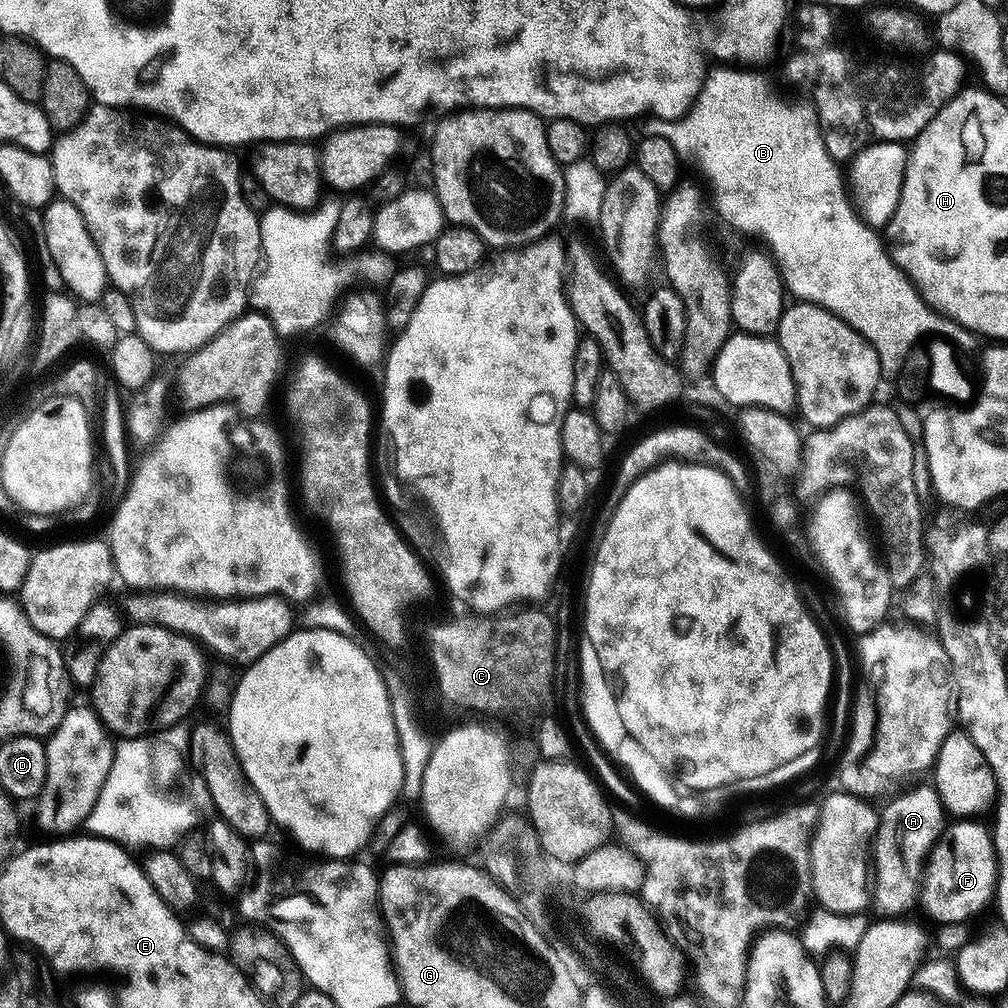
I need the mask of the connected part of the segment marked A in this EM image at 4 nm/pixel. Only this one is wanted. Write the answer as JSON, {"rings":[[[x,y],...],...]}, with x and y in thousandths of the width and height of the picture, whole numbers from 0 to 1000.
{"rings":[[[928,781],[904,782],[897,784],[902,786],[886,789],[880,795],[882,798],[872,803],[867,836],[863,842],[867,854],[867,897],[881,911],[896,910],[904,906],[901,904],[905,900],[910,900],[921,851],[938,821],[938,803]]]}

